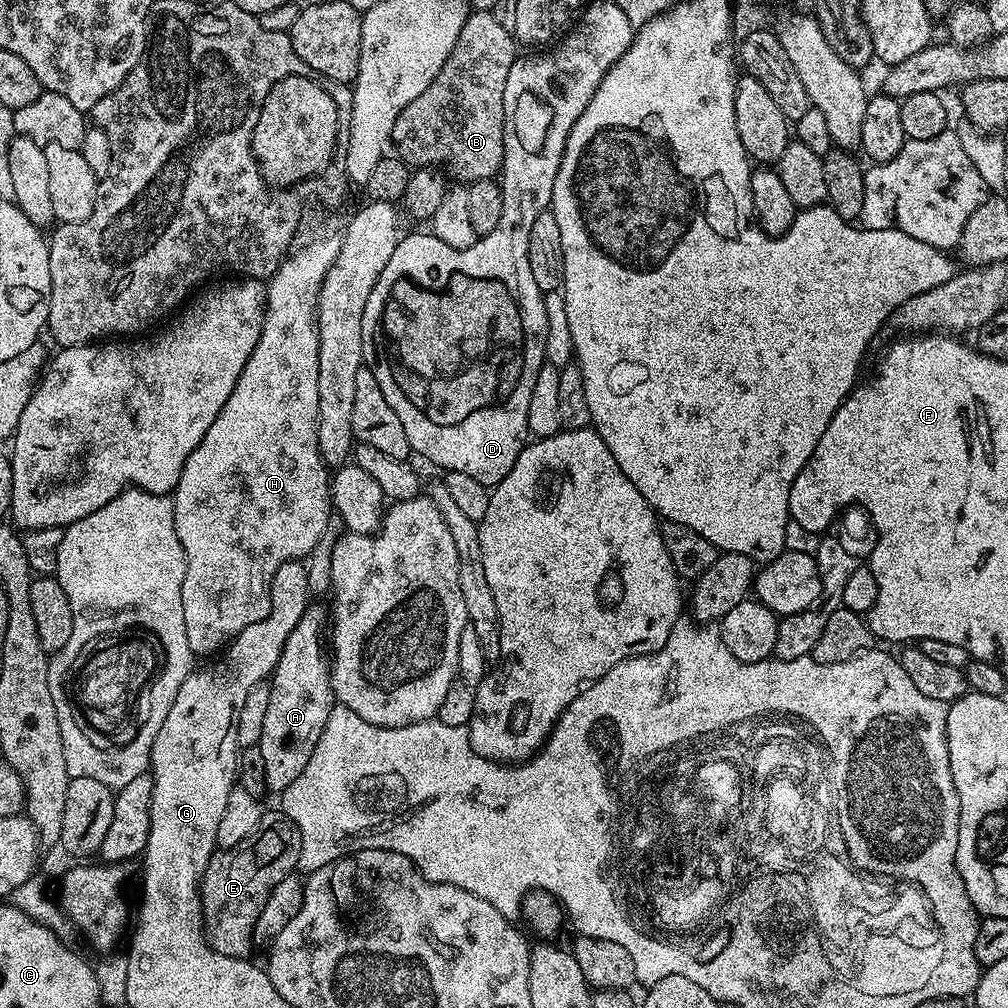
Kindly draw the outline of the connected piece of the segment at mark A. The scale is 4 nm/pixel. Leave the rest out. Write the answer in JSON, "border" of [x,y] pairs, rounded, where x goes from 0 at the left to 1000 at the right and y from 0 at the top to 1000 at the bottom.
{"border":[[[307,601],[296,621],[284,633],[284,641],[276,653],[268,678],[268,700],[264,700],[264,712],[260,716],[260,732],[257,744],[260,760],[264,764],[263,783],[267,787],[280,788],[304,764],[304,754],[312,748],[312,738],[327,712],[331,700],[327,655],[323,650],[323,607]]]}

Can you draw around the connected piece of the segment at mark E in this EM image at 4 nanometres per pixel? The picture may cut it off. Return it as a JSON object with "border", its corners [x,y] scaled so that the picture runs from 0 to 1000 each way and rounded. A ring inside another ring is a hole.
{"border":[[[263,805],[252,827],[244,834],[246,845],[222,843],[211,848],[196,878],[206,935],[212,942],[216,942],[216,946],[237,952],[251,947],[252,915],[256,915],[256,907],[260,907],[260,899],[264,899],[268,883],[272,883],[272,879],[276,879],[282,869],[295,864],[298,855],[298,825],[290,813],[274,806]]]}

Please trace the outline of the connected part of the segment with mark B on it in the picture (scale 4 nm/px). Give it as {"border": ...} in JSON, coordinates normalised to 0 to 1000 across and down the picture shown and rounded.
{"border":[[[469,11],[464,21],[458,26],[458,34],[454,34],[454,42],[450,42],[450,50],[446,50],[446,58],[435,69],[435,77],[407,101],[395,113],[395,121],[391,121],[388,146],[392,154],[402,163],[413,167],[429,167],[433,163],[440,163],[439,170],[445,176],[453,175],[453,180],[489,178],[500,166],[500,102],[498,93],[502,93],[502,77],[506,74],[506,65],[514,58],[514,41],[508,35],[507,27],[492,17],[491,11]]]}

